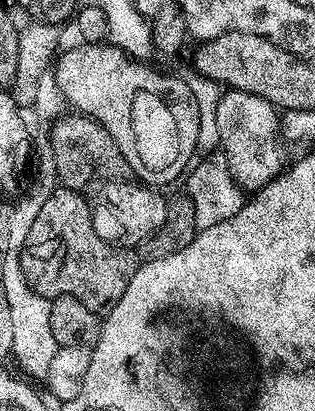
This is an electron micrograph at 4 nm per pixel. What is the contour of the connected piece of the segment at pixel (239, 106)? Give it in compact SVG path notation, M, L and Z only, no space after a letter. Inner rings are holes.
M231 89L225 90L217 105L217 129L220 132L219 150L226 157L226 165L237 187L248 193L255 193L276 178L285 170L282 144L282 119L277 108L262 97L254 97L254 93L242 93Z

